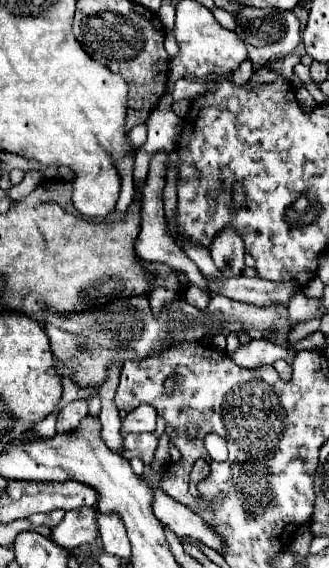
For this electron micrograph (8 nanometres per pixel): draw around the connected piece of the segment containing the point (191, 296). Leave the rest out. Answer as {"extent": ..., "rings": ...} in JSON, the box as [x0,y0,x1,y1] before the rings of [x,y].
{"extent":[185,285,211,309],"rings":[[[189,285],[187,291],[185,291],[185,301],[191,303],[191,305],[195,305],[195,307],[199,307],[199,309],[205,309],[207,303],[209,303],[209,299],[211,297],[203,289],[199,289],[197,285]]]}

